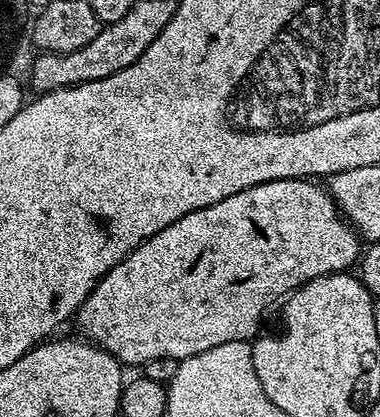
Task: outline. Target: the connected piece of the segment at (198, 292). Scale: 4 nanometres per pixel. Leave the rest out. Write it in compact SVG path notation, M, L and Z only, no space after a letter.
M309 178L300 180L272 180L251 186L247 190L239 190L239 194L231 194L231 198L223 198L223 202L215 202L203 210L195 210L191 214L183 214L171 226L163 226L159 234L144 240L139 247L131 250L123 262L114 266L105 277L91 290L91 294L81 304L75 315L75 324L82 328L84 339L94 343L97 347L109 352L122 365L137 364L144 366L151 358L175 358L177 361L187 359L195 354L203 354L203 350L211 350L215 346L223 346L223 342L235 342L236 340L252 341L262 331L261 319L265 311L289 293L301 288L307 282L311 282L320 276L335 274L352 269L358 263L363 252L363 244L354 227L341 214L337 203L329 195L320 183Z

